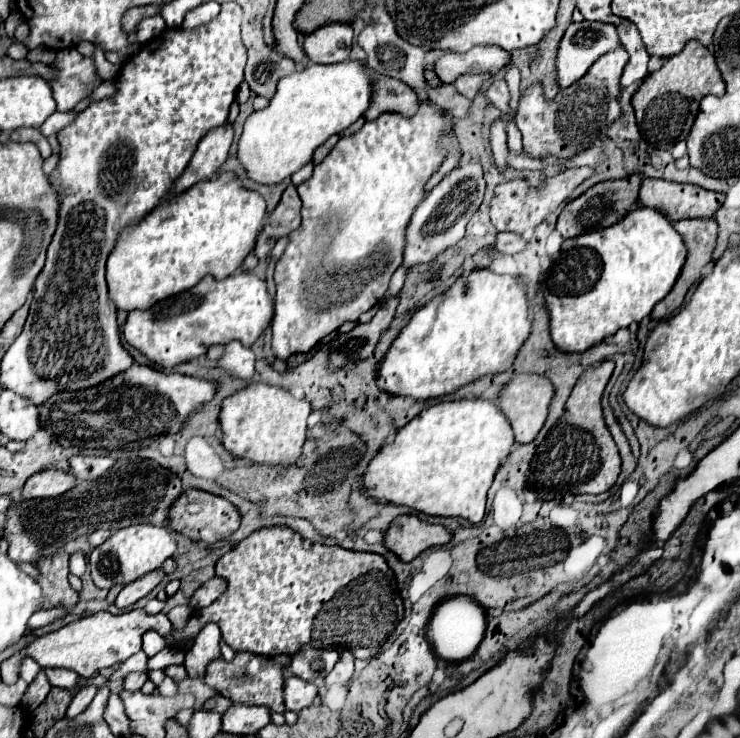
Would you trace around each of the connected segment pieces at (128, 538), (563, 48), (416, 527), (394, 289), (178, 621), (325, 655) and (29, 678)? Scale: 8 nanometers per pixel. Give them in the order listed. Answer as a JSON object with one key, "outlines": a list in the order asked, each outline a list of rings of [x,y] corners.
{"outlines":[[[[150,523],[128,525],[114,531],[102,545],[98,545],[90,555],[90,573],[98,587],[112,589],[116,583],[132,583],[146,573],[158,569],[176,551],[176,537],[166,527],[156,527]]],[[[588,21],[568,25],[556,57],[556,81],[560,89],[566,89],[578,81],[598,57],[618,45],[620,39],[616,27],[592,25]]],[[[400,515],[384,531],[384,545],[400,561],[412,561],[430,547],[442,547],[452,539],[452,533],[442,525],[430,525],[416,515]]],[[[402,267],[394,273],[394,277],[392,277],[392,281],[390,281],[390,289],[388,289],[388,295],[386,295],[386,297],[394,297],[394,295],[398,295],[398,293],[400,293],[400,289],[402,289],[402,285],[404,285],[404,279],[406,279],[406,273],[408,273],[408,269],[402,269]]],[[[178,605],[168,613],[168,619],[172,623],[172,629],[182,629],[182,625],[186,625],[186,621],[190,619],[192,609],[188,605]]],[[[300,649],[292,657],[290,671],[300,679],[316,681],[318,677],[326,677],[338,659],[340,653],[336,649]]],[[[24,659],[22,667],[20,667],[20,677],[26,681],[26,683],[32,683],[36,679],[36,675],[40,673],[40,667],[36,665],[36,661],[32,659]]]]}

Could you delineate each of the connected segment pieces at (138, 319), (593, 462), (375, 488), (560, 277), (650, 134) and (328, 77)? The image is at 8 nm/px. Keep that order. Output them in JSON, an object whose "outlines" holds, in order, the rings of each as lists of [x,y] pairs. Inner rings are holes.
{"outlines":[[[[252,273],[230,275],[222,281],[208,275],[192,289],[178,293],[172,299],[164,299],[148,311],[132,311],[124,325],[124,339],[156,365],[176,367],[206,355],[212,345],[240,341],[242,345],[252,347],[272,321],[272,305],[274,301],[266,291],[266,283]]],[[[602,361],[598,367],[590,367],[582,373],[578,383],[574,385],[564,415],[554,425],[554,429],[544,437],[542,445],[536,449],[534,461],[532,461],[532,481],[538,493],[552,493],[552,495],[564,495],[564,493],[604,493],[608,491],[618,475],[620,475],[620,455],[618,447],[614,445],[614,439],[604,423],[600,397],[604,393],[604,387],[614,371],[614,361]]],[[[492,401],[438,403],[400,427],[394,441],[380,449],[364,473],[364,491],[380,503],[404,505],[424,515],[462,517],[470,523],[478,519],[480,523],[488,487],[512,445],[512,427]]],[[[636,207],[618,225],[600,229],[596,233],[584,233],[574,239],[564,239],[558,259],[554,259],[546,279],[542,283],[544,305],[550,317],[550,335],[554,345],[566,353],[582,353],[592,345],[602,343],[604,337],[614,335],[618,329],[630,323],[640,323],[658,301],[670,293],[680,269],[686,261],[686,247],[682,237],[672,229],[672,223],[654,209]]],[[[688,41],[678,55],[670,57],[658,71],[650,73],[632,95],[632,107],[642,139],[658,149],[686,139],[700,109],[700,101],[706,95],[720,97],[724,95],[724,89],[724,79],[716,67],[714,55],[698,41]]],[[[346,59],[344,63],[334,65],[310,65],[304,71],[294,71],[292,75],[286,75],[280,79],[276,95],[270,99],[266,109],[254,111],[246,123],[242,137],[238,141],[238,161],[246,169],[246,177],[258,183],[280,183],[292,173],[296,173],[300,167],[304,167],[310,159],[316,147],[320,147],[328,137],[334,133],[342,133],[346,127],[350,127],[370,105],[370,91],[372,83],[366,75],[366,65],[360,61]]]]}

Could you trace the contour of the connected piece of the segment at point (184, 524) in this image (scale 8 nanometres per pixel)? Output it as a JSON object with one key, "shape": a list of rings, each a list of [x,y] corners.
{"shape":[[[188,489],[182,493],[182,497],[178,497],[178,501],[174,501],[174,505],[170,507],[170,525],[168,529],[192,539],[192,541],[202,541],[202,543],[214,543],[220,539],[230,537],[240,525],[240,513],[234,505],[230,505],[226,499],[206,493],[206,491],[198,491],[198,489]]]}

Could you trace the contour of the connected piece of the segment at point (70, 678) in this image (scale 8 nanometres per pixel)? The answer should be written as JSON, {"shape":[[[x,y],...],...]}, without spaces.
{"shape":[[[44,669],[44,671],[46,671],[46,677],[48,677],[52,687],[70,689],[78,681],[78,675],[74,671],[68,671],[68,669]]]}

